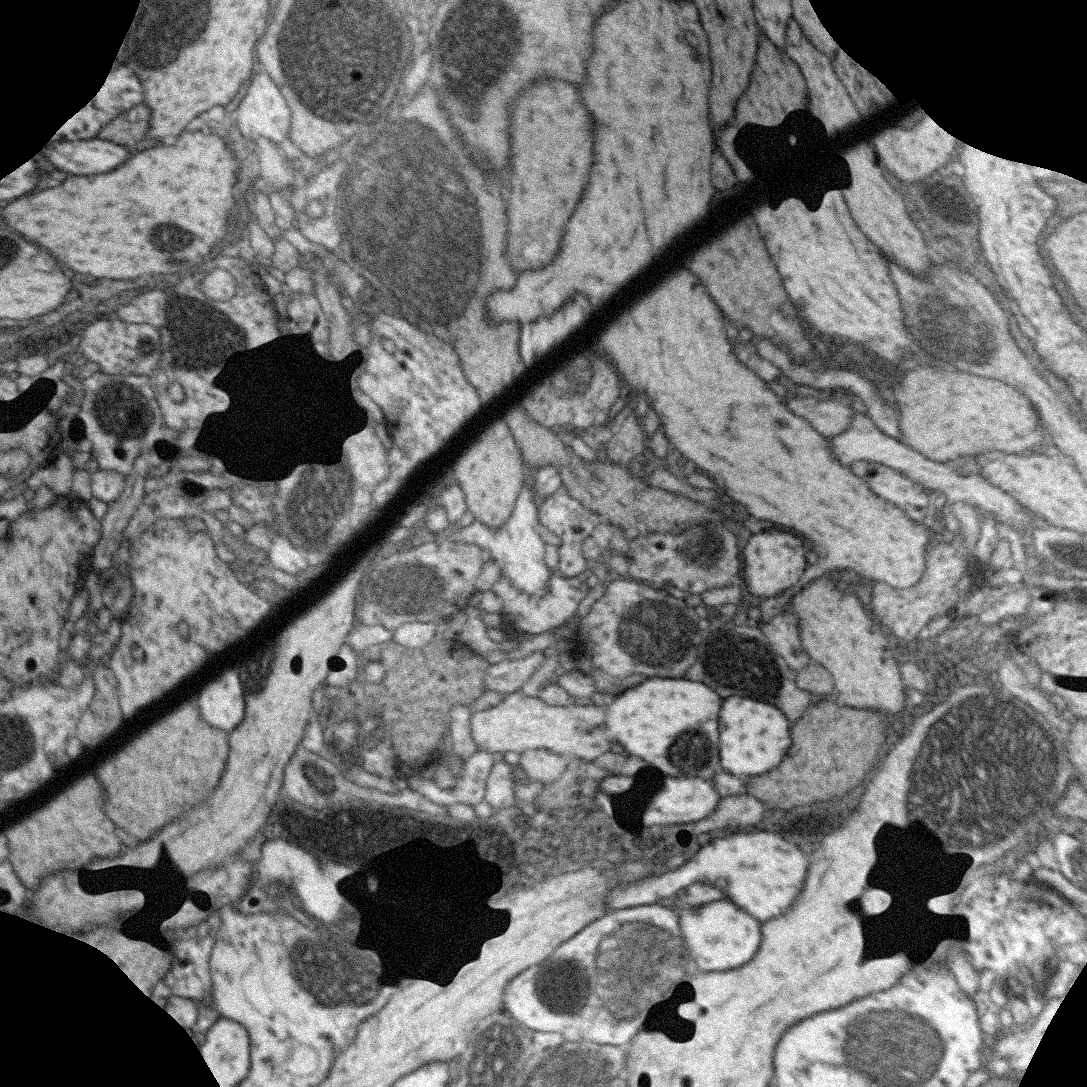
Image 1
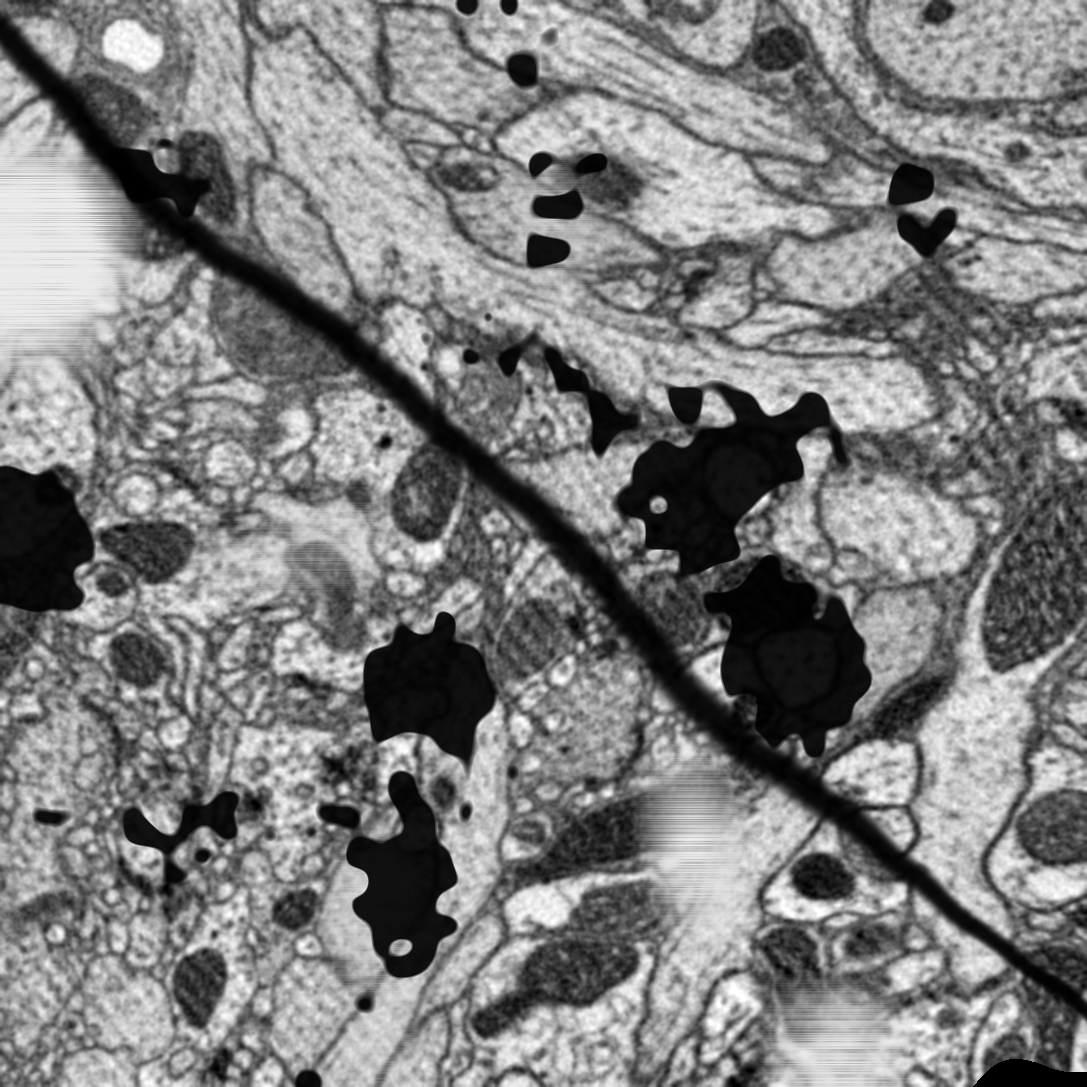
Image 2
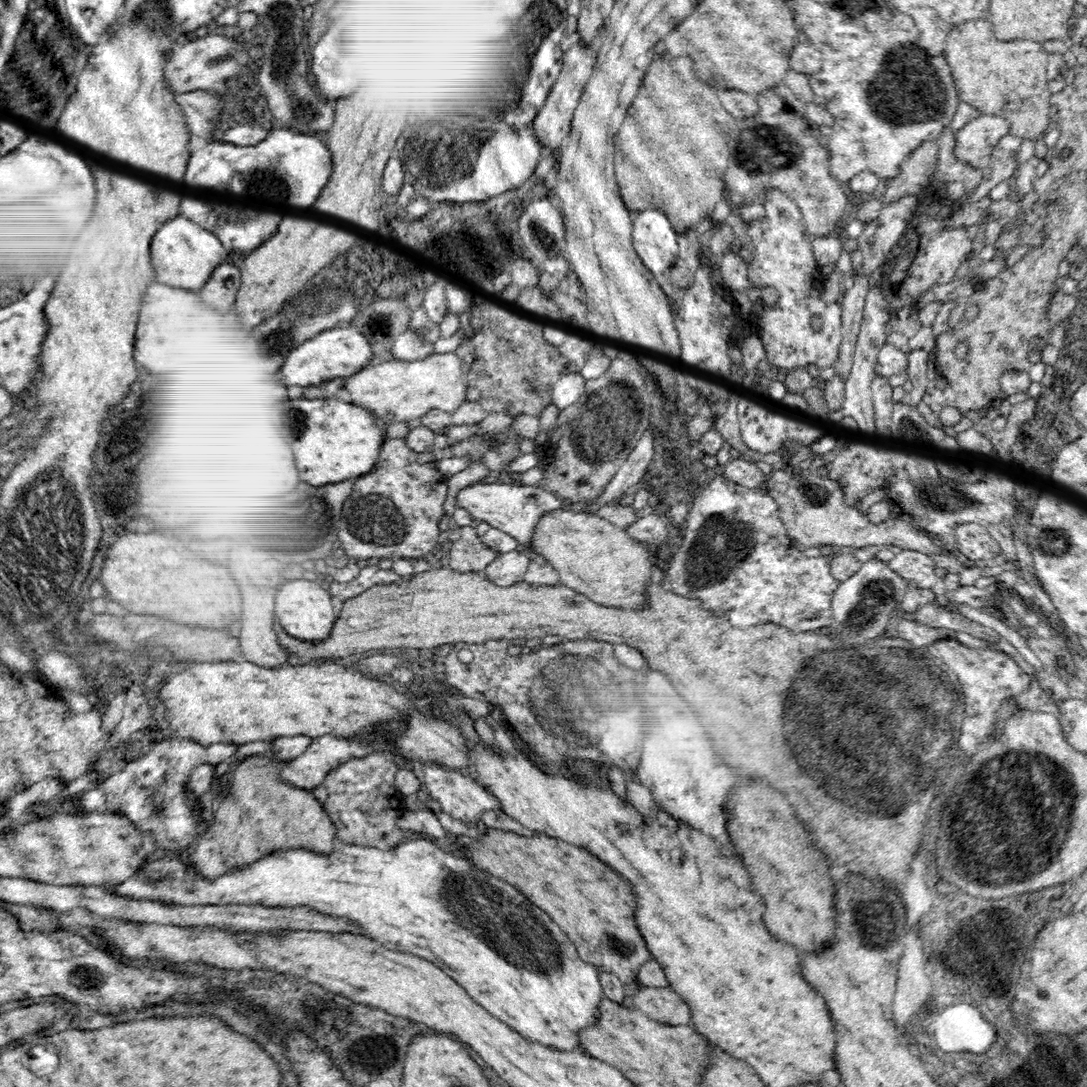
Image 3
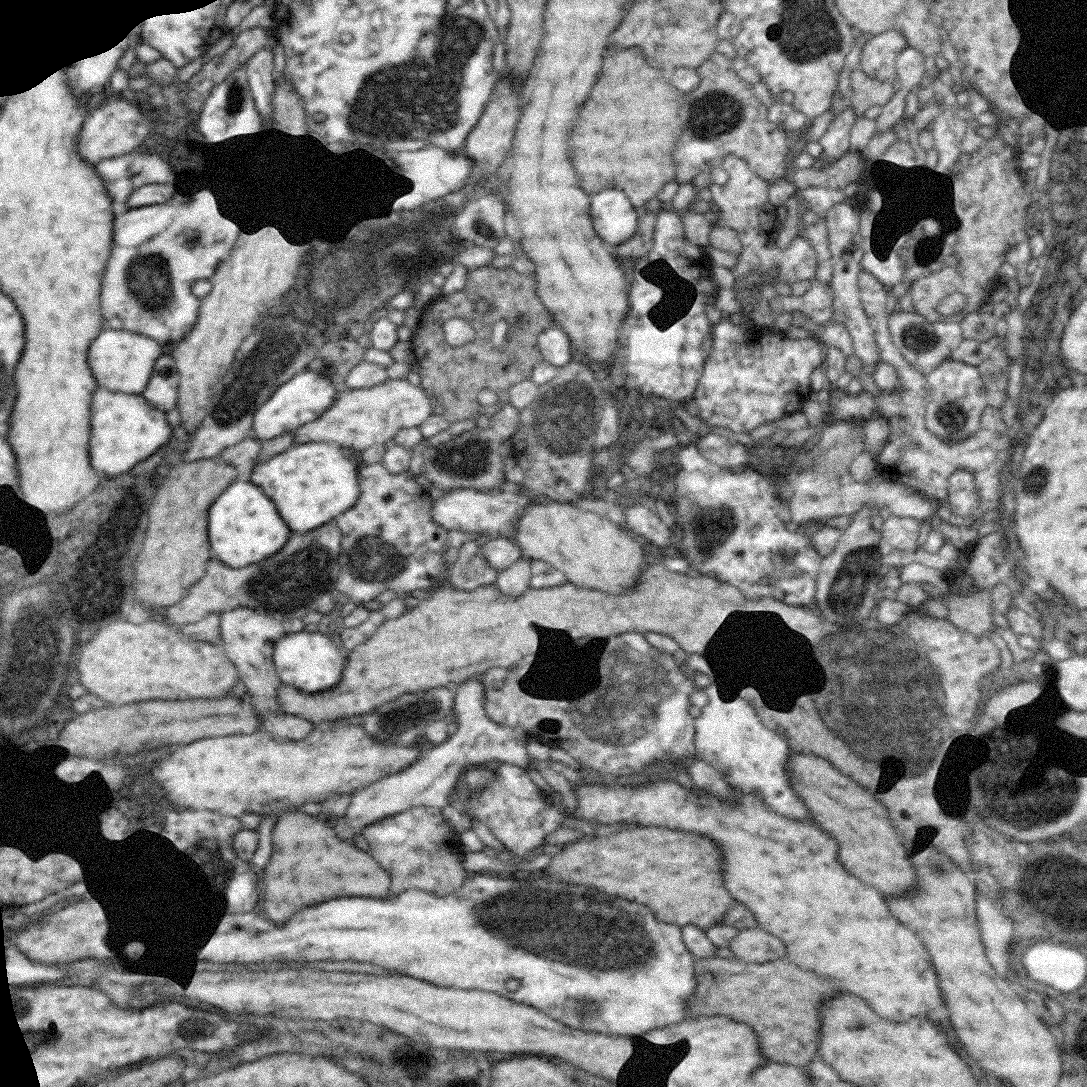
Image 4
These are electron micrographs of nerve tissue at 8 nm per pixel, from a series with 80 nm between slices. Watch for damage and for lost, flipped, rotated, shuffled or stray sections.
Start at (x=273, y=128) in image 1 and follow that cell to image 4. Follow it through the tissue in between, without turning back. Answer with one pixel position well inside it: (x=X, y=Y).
(x=1073, y=683)

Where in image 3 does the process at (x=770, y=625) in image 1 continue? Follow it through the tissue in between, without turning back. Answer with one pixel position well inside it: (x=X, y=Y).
(x=259, y=575)

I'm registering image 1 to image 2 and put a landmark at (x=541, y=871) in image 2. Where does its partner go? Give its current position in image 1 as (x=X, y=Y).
(x=317, y=841)

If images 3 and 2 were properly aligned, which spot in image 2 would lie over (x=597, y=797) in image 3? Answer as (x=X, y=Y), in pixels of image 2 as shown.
(x=472, y=302)

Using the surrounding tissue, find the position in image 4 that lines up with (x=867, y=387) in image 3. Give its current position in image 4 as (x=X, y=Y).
(x=853, y=295)

